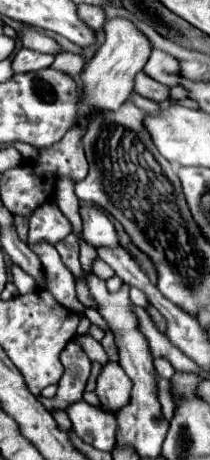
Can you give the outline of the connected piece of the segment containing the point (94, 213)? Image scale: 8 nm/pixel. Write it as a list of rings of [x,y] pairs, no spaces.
[[[82,205],[80,207],[80,217],[84,223],[84,239],[92,247],[116,247],[118,245],[118,235],[108,219],[108,215],[96,207],[96,205]]]

